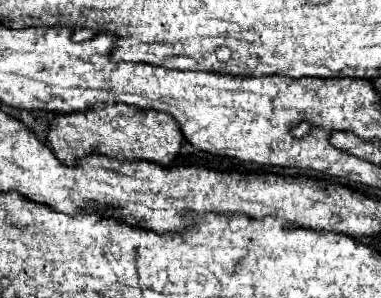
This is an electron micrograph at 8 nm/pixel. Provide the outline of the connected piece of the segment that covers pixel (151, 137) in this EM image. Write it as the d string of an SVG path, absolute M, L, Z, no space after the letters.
M100 104L86 112L64 114L48 130L52 152L68 166L90 152L100 152L110 158L144 158L160 166L170 166L180 150L182 138L178 122L172 116L156 110L138 110L128 104Z

